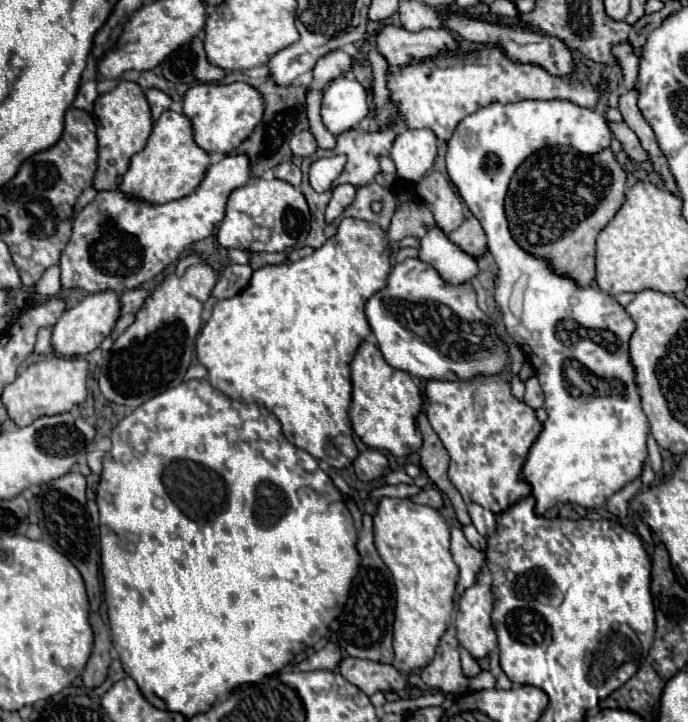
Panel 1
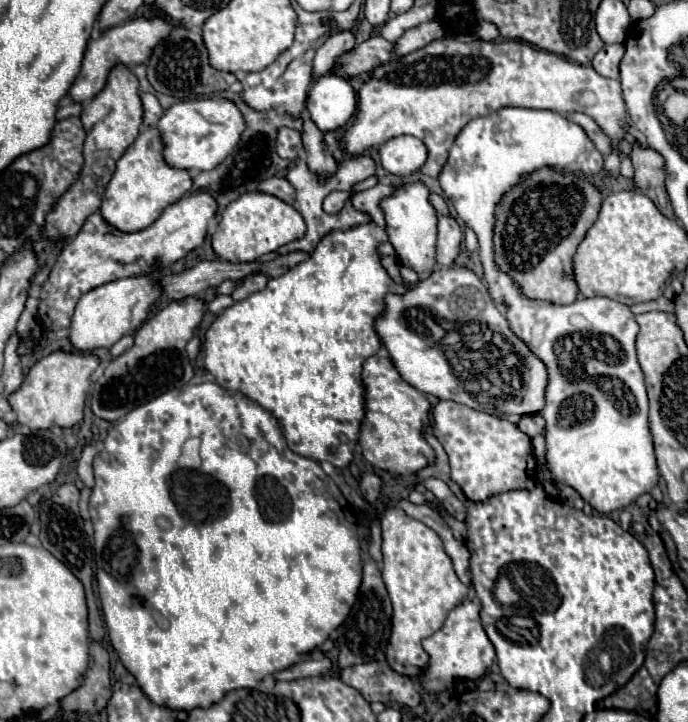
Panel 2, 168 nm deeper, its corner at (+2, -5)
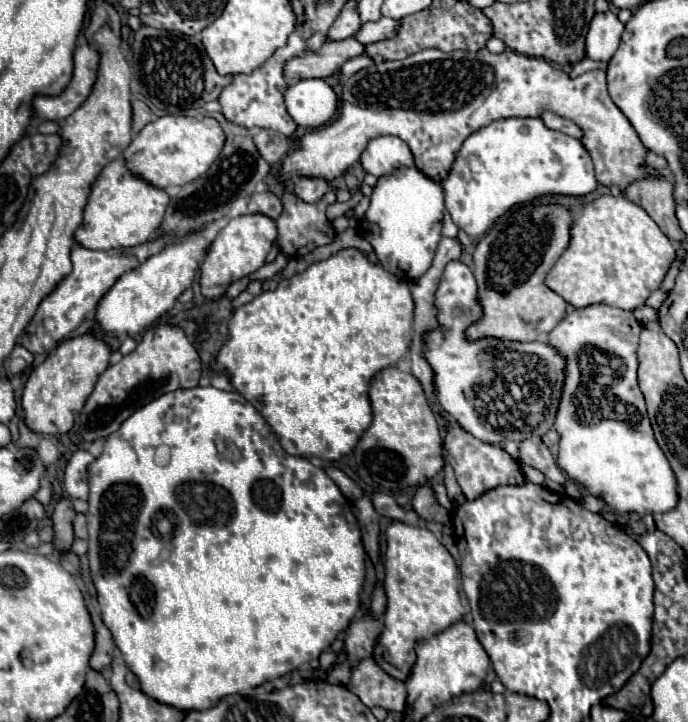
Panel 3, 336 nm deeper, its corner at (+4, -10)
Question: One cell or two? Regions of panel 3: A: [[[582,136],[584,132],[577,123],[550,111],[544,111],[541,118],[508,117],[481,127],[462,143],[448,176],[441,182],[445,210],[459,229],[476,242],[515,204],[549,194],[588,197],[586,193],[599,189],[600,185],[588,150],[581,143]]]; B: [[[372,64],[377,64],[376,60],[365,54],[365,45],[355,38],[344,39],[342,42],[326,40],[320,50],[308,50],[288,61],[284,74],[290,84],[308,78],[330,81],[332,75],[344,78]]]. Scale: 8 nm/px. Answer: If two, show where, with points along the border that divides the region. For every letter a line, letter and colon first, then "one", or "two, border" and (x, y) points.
A: two, border (541, 117), (541, 120), (550, 128), (560, 130), (580, 140)
B: two, border (364, 54), (362, 53), (350, 58), (339, 69), (339, 74)

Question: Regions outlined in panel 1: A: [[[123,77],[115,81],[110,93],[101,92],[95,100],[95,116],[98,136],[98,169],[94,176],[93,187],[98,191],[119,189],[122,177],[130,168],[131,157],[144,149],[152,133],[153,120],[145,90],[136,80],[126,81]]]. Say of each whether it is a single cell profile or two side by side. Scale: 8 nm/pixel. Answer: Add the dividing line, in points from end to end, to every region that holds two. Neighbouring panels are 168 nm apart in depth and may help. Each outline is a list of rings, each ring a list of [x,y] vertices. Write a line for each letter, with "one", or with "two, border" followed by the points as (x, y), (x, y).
A: one

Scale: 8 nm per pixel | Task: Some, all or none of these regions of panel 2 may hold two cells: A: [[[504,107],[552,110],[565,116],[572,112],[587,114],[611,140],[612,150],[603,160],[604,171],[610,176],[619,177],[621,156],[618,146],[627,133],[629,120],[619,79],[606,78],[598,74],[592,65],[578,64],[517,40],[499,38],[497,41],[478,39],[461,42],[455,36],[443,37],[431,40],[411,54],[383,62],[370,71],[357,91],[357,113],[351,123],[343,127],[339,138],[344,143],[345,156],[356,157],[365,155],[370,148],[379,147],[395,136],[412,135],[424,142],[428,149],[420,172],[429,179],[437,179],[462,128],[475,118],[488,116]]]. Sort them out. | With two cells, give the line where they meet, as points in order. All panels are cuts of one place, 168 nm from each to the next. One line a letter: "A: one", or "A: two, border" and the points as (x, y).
A: one

